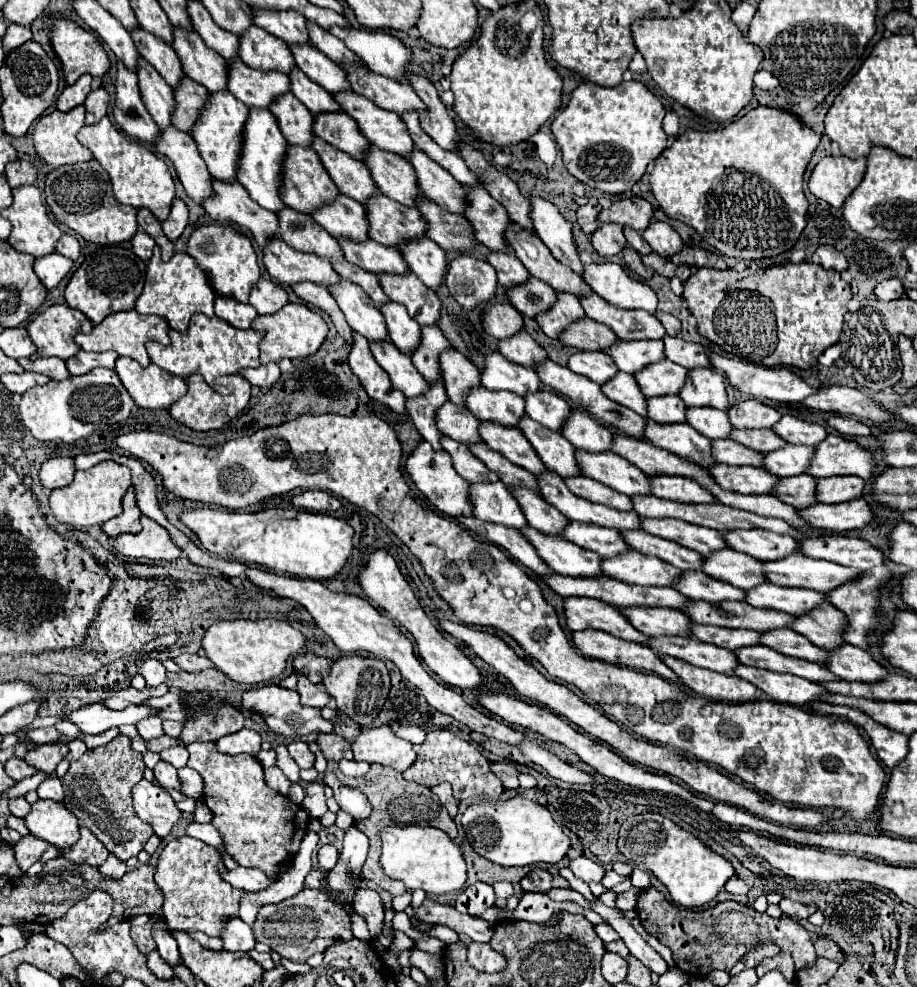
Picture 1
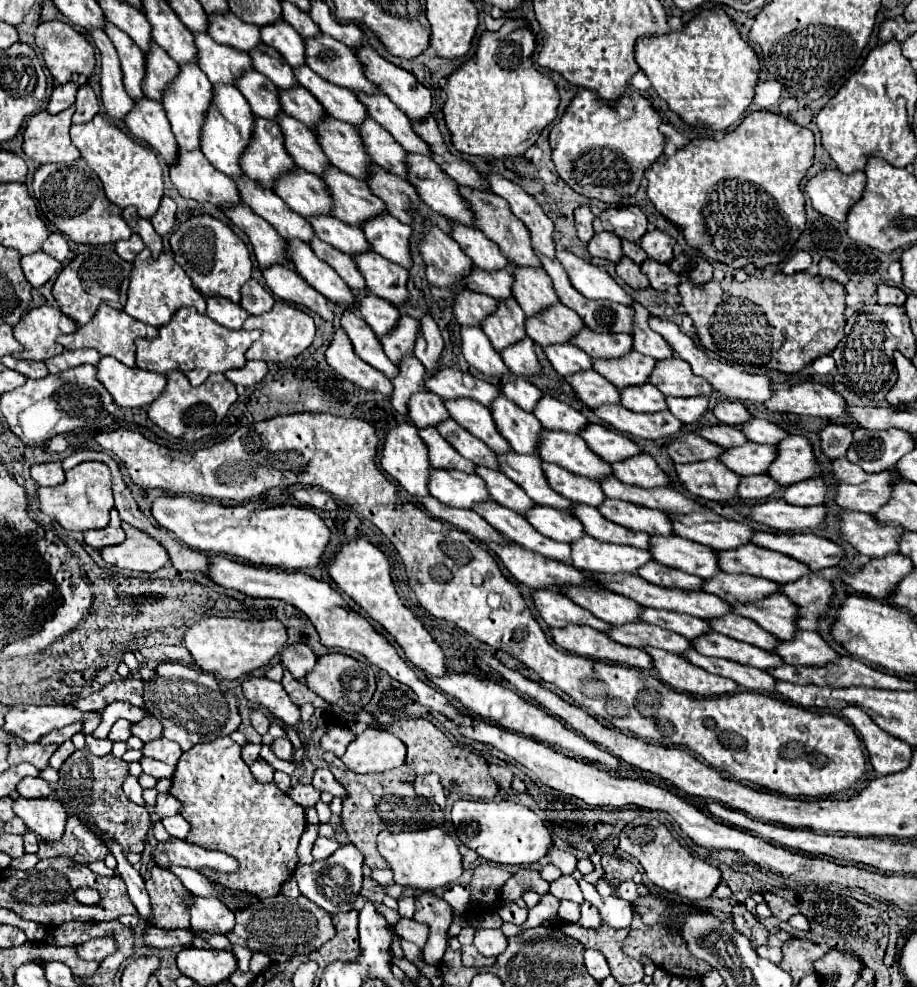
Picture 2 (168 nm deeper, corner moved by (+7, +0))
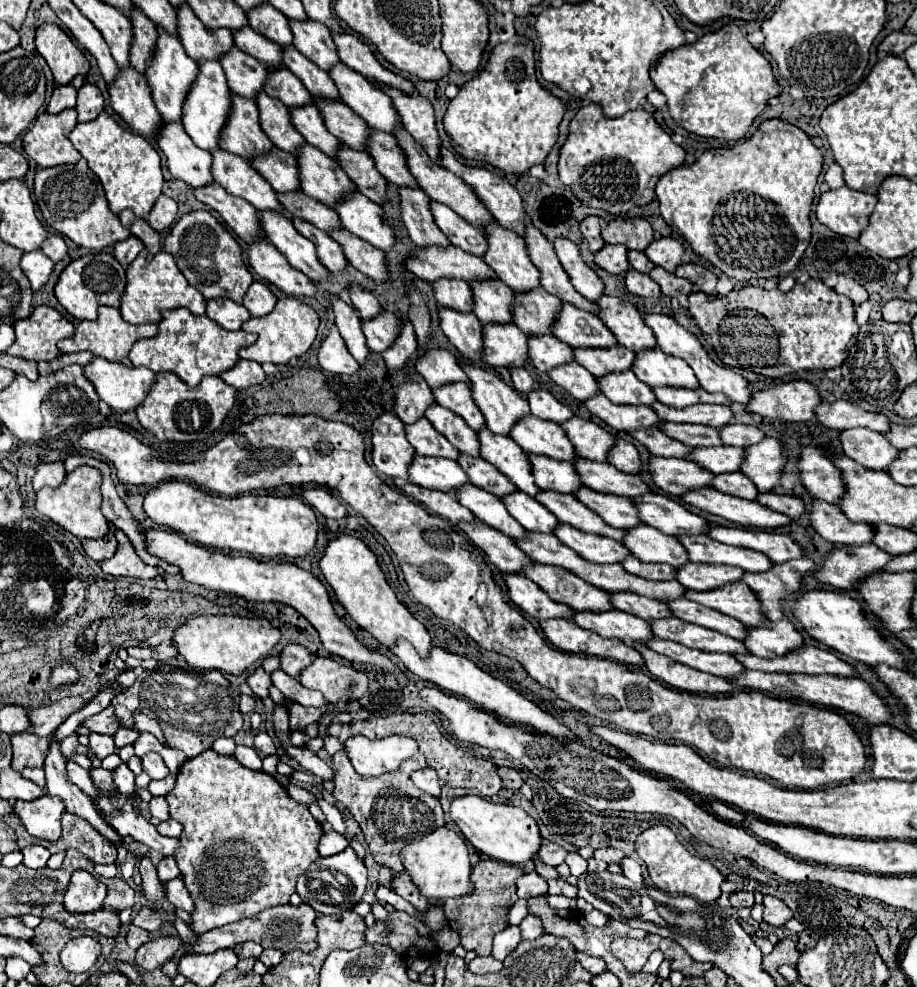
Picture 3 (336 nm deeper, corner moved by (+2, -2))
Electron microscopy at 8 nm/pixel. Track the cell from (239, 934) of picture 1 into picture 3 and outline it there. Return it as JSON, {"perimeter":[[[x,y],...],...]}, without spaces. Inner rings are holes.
{"perimeter":[[[179,877],[167,881],[167,897],[175,907],[185,909],[187,913],[193,913],[193,907],[195,907],[193,897],[189,895],[189,891],[185,891],[185,883]]]}

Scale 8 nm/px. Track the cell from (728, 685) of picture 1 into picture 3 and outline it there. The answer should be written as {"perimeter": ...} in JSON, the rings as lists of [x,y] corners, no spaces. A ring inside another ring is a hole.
{"perimeter":[[[633,643],[633,647],[643,655],[649,673],[673,689],[701,695],[727,695],[733,691],[733,685],[727,679],[717,679],[715,675],[671,661],[669,657],[645,647],[645,643]]]}

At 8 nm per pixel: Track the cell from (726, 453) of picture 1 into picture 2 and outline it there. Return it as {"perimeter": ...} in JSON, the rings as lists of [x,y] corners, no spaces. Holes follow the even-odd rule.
{"perimeter":[[[684,433],[684,435],[676,435],[666,445],[666,451],[674,463],[696,463],[704,459],[716,459],[724,449],[712,445],[710,441],[704,441],[696,433]]]}

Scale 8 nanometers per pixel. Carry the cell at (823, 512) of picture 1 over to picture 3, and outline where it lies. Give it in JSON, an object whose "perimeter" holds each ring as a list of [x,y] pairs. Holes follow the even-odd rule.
{"perimeter":[[[711,487],[689,491],[681,499],[705,513],[719,515],[731,523],[737,523],[741,527],[751,527],[751,529],[779,529],[795,521],[789,519],[787,515],[781,515],[779,511],[769,511],[765,505],[757,501],[725,495]]]}

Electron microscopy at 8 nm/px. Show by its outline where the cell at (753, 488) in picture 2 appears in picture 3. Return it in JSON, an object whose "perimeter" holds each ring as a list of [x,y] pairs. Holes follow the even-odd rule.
{"perimeter":[[[741,471],[717,475],[713,481],[713,487],[721,493],[729,493],[729,495],[735,495],[741,499],[755,499],[759,495],[753,481],[747,475],[741,475]]]}

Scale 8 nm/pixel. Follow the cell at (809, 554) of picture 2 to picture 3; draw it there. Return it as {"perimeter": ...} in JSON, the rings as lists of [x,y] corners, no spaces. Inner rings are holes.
{"perimeter":[[[713,525],[709,531],[709,537],[727,543],[737,545],[753,551],[765,553],[773,563],[785,563],[789,559],[801,559],[807,557],[805,549],[791,539],[787,533],[773,533],[773,531],[761,531],[761,529],[741,529],[741,527],[719,527]]]}

